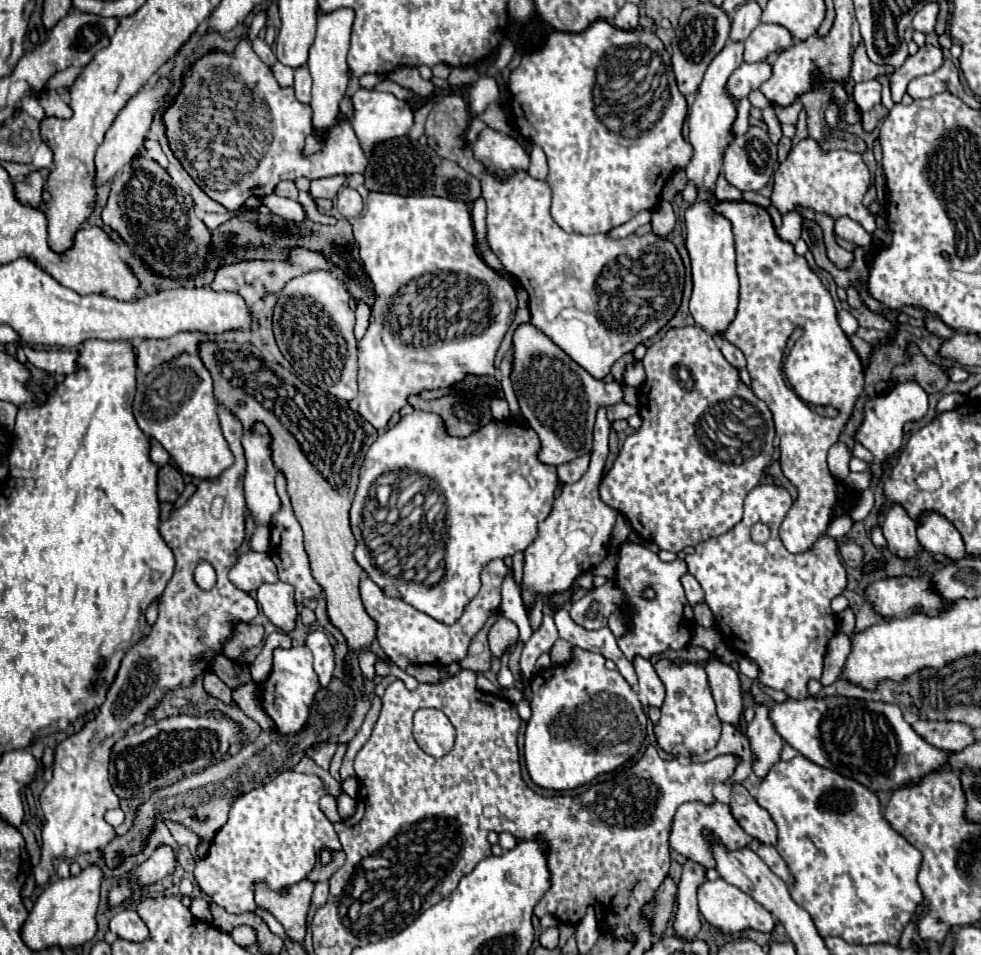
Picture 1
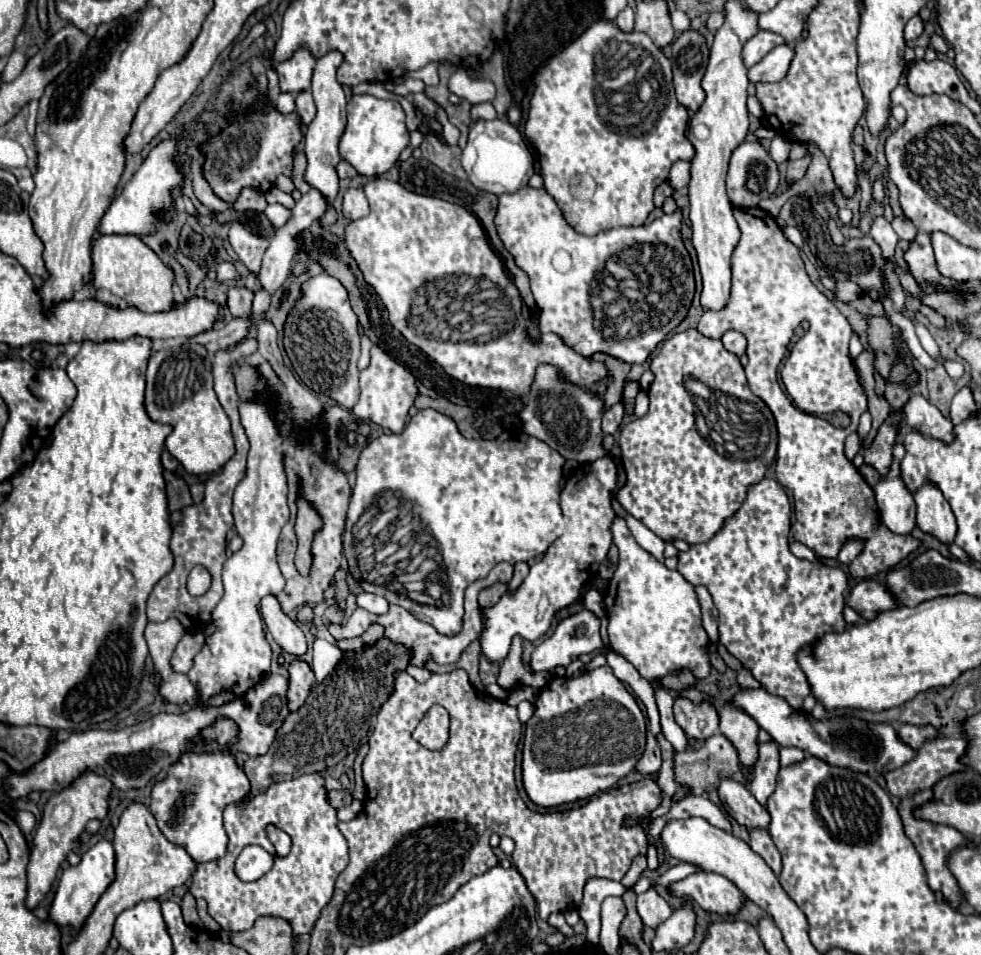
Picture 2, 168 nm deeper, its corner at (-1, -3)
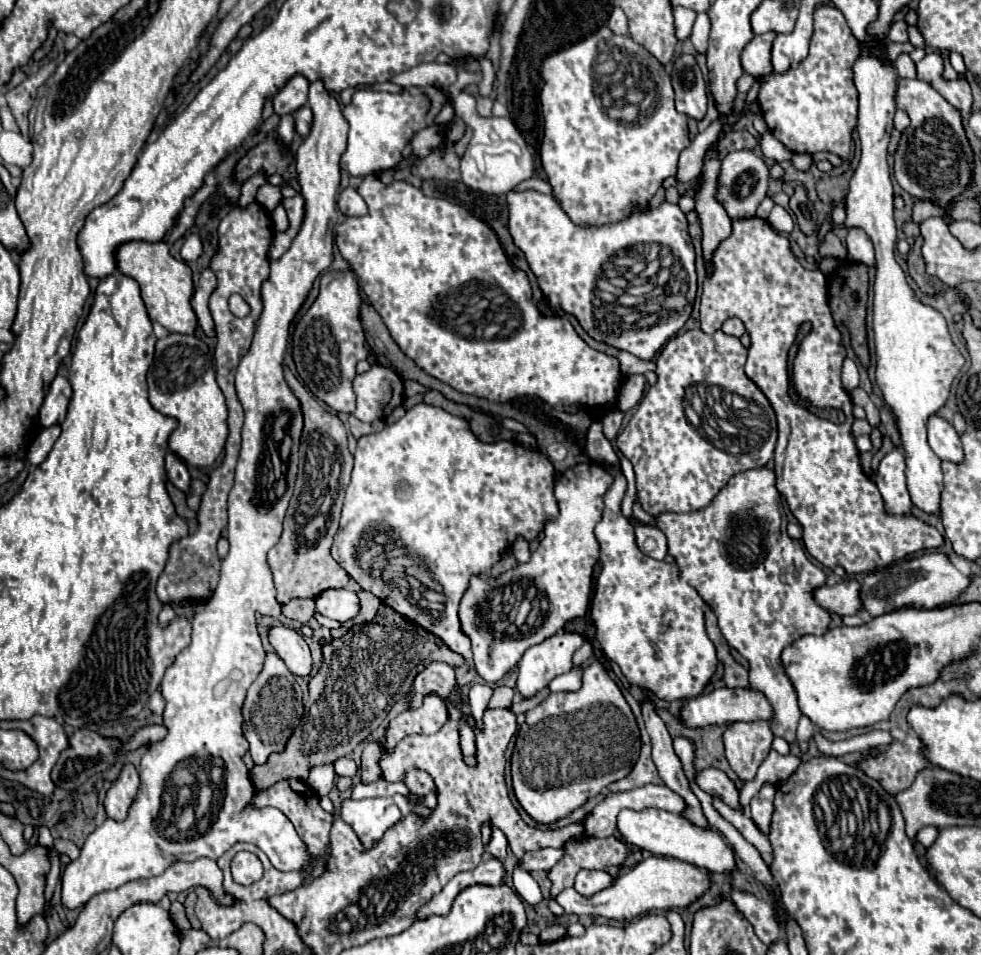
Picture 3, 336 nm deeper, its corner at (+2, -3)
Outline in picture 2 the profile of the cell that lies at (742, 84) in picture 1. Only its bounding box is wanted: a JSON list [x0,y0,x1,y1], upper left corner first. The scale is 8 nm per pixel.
[748,45,792,83]

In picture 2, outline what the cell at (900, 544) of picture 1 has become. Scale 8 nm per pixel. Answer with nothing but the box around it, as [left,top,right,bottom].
[874,443,916,535]

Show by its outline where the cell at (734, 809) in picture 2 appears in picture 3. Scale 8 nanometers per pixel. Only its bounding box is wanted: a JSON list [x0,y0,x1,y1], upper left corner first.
[695,767,741,809]

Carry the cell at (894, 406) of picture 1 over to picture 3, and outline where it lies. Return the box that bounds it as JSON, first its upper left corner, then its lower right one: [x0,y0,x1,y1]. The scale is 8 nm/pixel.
[929,415,963,463]

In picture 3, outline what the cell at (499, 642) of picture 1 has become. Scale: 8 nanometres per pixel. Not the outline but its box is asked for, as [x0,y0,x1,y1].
[489,687,513,709]

